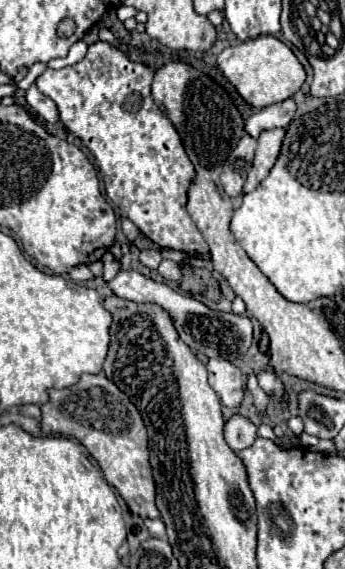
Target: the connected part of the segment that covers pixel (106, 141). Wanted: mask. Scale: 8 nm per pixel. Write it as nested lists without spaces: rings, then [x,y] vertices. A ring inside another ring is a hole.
[[[95,42],[89,46],[89,52],[81,62],[61,70],[47,68],[35,82],[37,88],[57,104],[59,120],[65,130],[71,136],[79,138],[95,156],[105,182],[105,192],[113,200],[121,216],[127,216],[147,238],[151,238],[161,248],[205,256],[209,252],[205,238],[197,230],[195,222],[191,220],[185,208],[187,192],[195,182],[195,168],[187,158],[177,130],[151,98],[153,76],[155,66],[129,60],[121,50],[117,50],[109,42]]]

